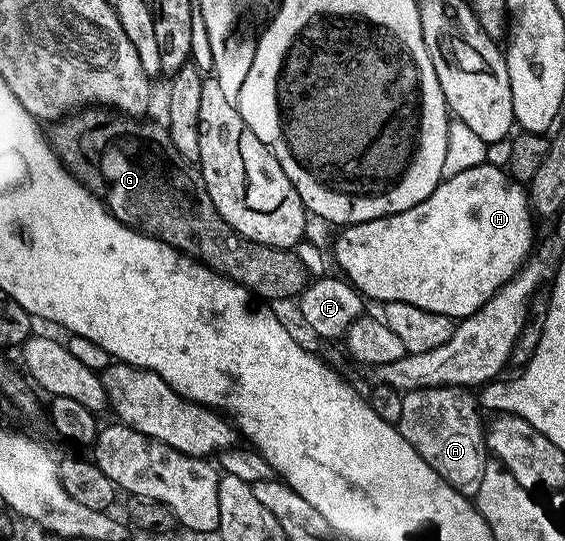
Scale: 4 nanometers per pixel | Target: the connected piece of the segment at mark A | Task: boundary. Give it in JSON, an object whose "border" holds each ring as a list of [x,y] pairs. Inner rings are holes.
{"border":[[[439,385],[429,389],[410,389],[400,401],[400,433],[422,459],[450,487],[465,495],[475,494],[480,471],[486,464],[482,452],[482,433],[476,430],[478,401],[467,388]],[[480,449],[481,453],[480,454]]]}

